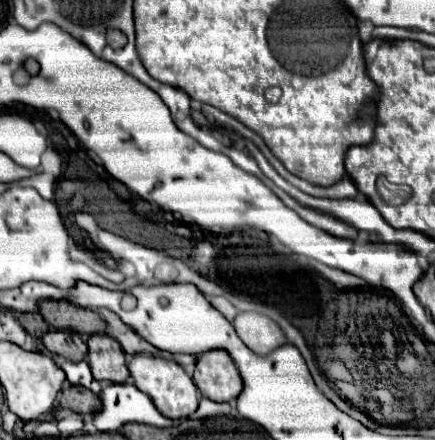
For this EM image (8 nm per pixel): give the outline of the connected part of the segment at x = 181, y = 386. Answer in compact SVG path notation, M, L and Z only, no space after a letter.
M137 353L129 361L129 371L131 371L133 383L153 399L155 407L165 417L185 419L185 417L191 417L197 411L197 387L195 387L193 379L183 371L183 367L177 365L175 361L167 361L167 359L161 359L161 357Z

